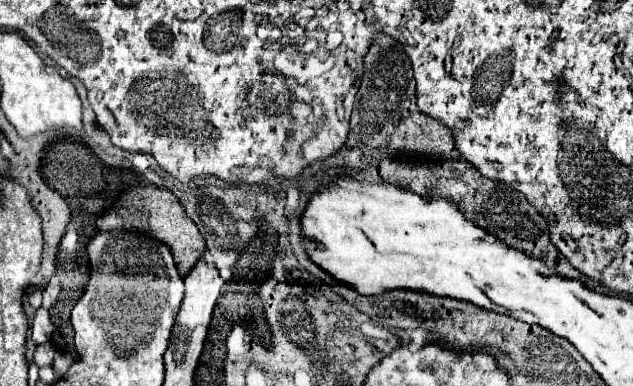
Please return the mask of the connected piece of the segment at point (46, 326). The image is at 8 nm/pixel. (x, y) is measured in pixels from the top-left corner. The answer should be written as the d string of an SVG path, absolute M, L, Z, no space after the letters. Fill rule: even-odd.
M38 308L36 314L34 314L34 322L32 322L32 336L30 340L38 346L38 344L44 344L52 334L52 320L50 320L50 314L46 308Z

